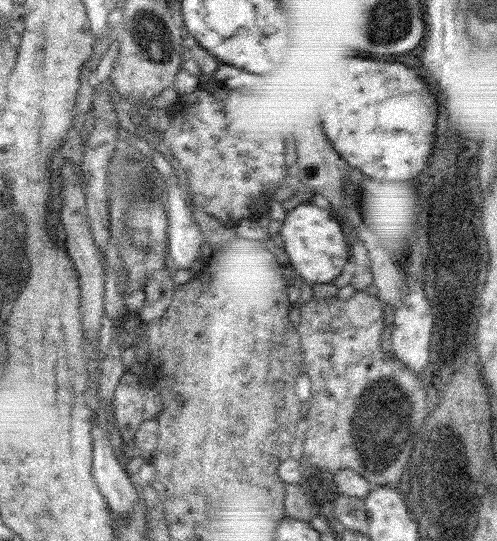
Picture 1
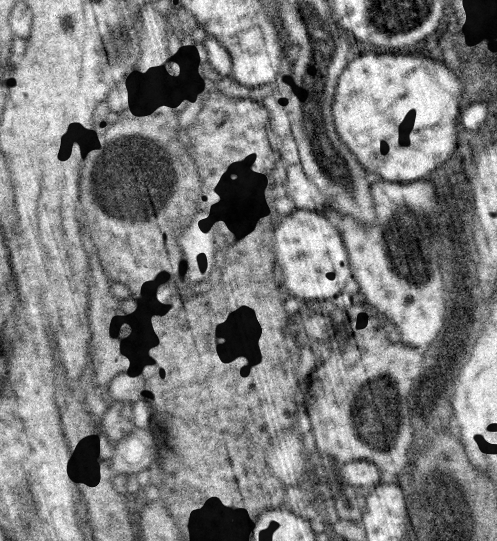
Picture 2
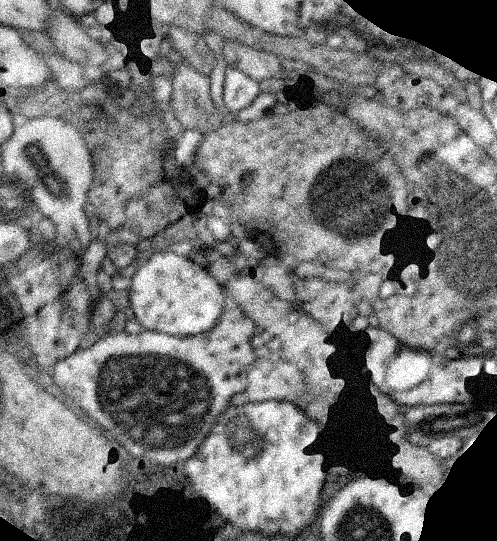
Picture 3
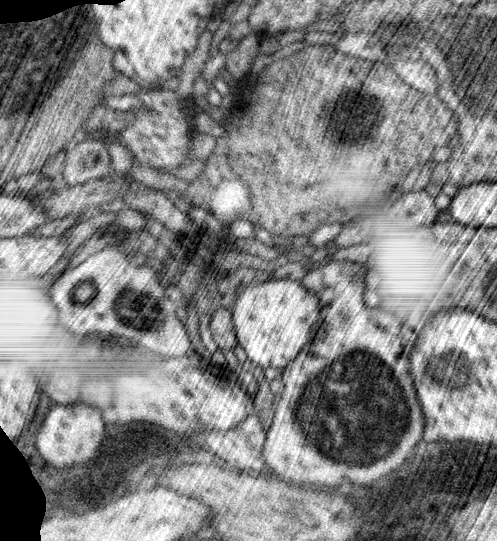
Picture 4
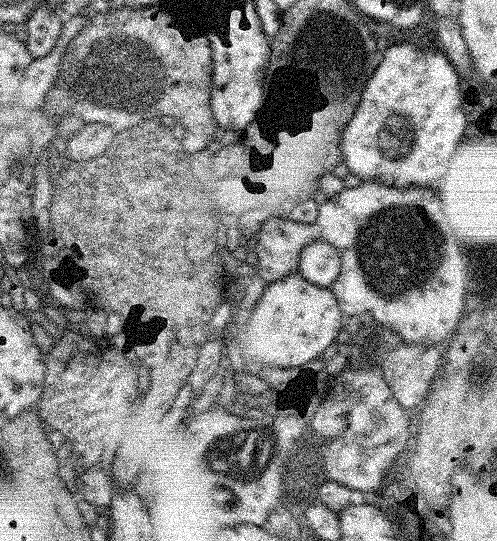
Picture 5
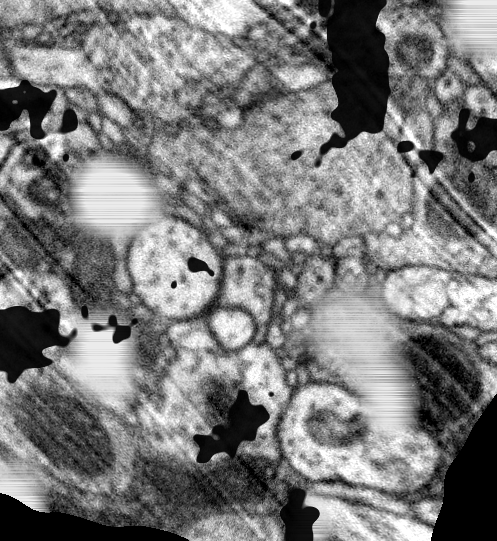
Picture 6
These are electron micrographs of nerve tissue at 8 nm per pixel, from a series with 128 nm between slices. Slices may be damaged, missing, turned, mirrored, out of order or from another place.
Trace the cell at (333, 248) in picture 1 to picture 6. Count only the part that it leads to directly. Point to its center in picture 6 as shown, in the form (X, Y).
(177, 271)

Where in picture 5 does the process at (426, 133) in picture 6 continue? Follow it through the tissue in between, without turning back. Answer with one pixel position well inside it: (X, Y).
(93, 141)

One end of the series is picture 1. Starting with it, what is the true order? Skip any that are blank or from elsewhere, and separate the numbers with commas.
1, 2, 3, 4, 5, 6

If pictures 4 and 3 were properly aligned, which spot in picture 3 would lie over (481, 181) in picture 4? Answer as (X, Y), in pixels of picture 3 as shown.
(393, 329)

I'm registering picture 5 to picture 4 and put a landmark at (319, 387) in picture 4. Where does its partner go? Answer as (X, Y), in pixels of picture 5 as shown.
(371, 277)

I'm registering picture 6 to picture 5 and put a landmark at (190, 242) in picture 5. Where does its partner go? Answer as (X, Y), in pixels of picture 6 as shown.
(287, 207)

